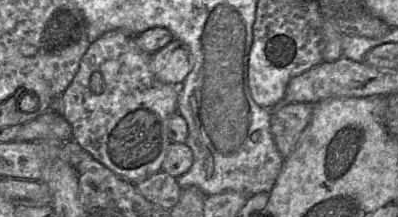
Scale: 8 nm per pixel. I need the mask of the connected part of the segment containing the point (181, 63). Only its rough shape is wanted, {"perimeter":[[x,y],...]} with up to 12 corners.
{"perimeter":[[173,39],[151,55],[161,82],[179,87],[191,70],[189,51]]}

